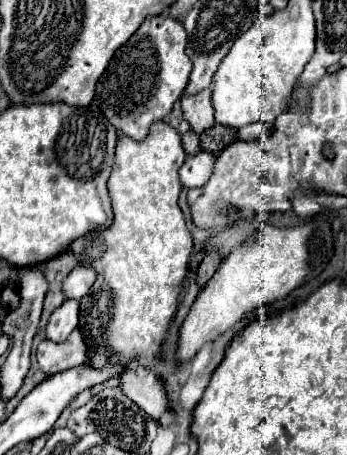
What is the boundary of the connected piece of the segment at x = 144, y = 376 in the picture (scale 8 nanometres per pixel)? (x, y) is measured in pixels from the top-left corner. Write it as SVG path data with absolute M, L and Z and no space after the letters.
M136 365L134 369L126 369L122 373L120 385L122 391L156 421L170 409L162 379L148 367Z

